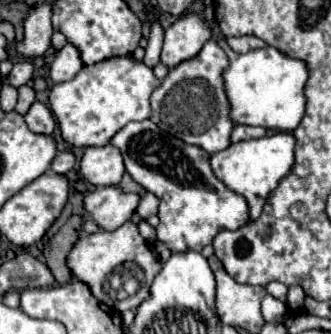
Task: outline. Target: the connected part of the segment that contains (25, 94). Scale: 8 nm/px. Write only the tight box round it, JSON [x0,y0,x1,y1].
[16,85,36,115]

